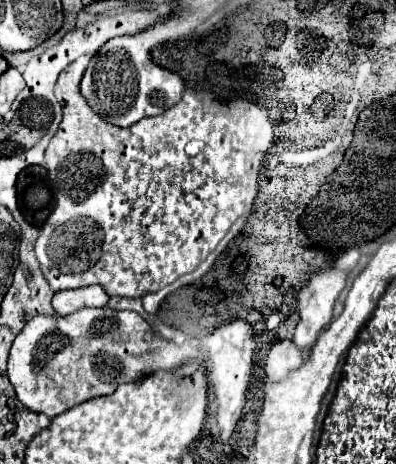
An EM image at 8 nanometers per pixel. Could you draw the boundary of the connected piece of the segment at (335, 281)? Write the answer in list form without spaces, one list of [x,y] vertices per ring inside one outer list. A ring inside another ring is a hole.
[[[325,269],[319,273],[313,273],[307,287],[303,287],[297,295],[299,301],[299,325],[293,335],[293,343],[299,351],[309,353],[315,345],[317,337],[325,329],[325,325],[331,323],[333,303],[341,289],[345,287],[347,273]]]

